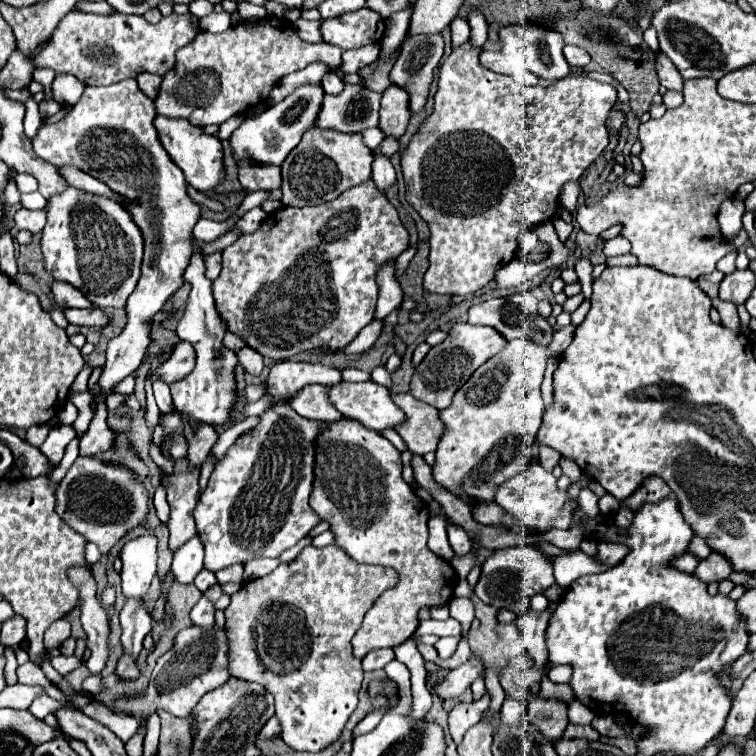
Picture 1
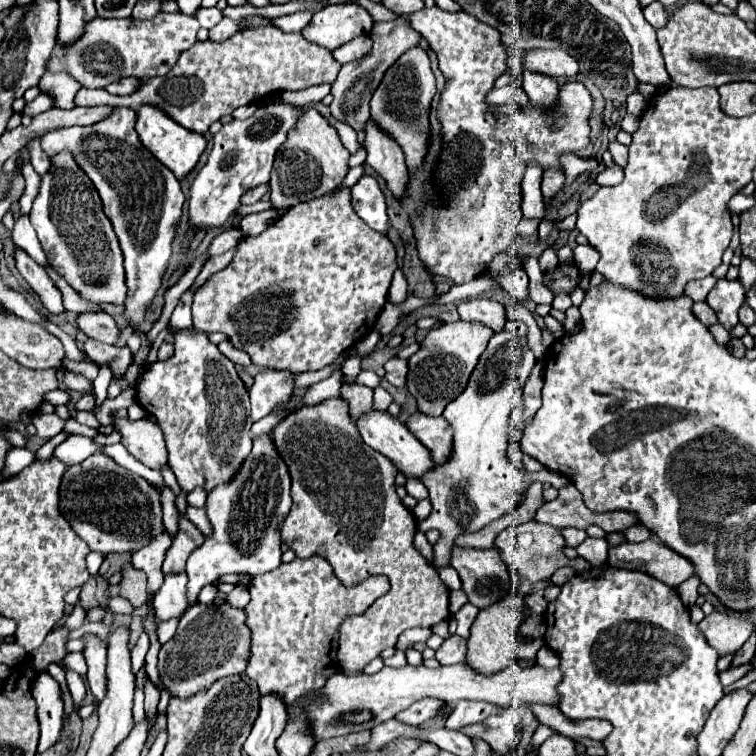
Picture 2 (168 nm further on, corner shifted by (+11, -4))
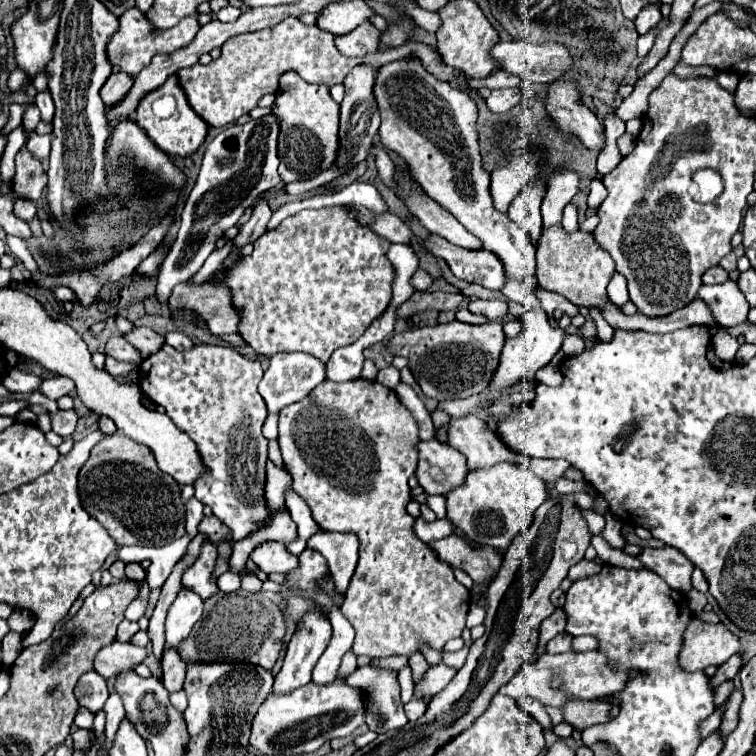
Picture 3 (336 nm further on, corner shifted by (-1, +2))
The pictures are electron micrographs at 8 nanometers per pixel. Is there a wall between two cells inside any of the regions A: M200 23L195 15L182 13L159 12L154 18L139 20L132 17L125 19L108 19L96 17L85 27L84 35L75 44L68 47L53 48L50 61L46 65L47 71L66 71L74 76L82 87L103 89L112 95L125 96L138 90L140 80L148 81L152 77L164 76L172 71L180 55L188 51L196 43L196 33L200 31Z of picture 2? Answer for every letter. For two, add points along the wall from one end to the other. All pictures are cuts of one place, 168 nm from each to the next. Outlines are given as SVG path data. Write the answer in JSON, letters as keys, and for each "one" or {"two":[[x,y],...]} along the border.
{"A":{"two":[[140,79],[127,76],[107,83],[102,88]]}}

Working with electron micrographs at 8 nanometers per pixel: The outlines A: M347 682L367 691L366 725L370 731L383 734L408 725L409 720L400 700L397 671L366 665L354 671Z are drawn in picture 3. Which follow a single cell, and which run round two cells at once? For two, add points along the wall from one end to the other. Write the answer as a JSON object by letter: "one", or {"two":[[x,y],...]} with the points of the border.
{"A":"one"}

